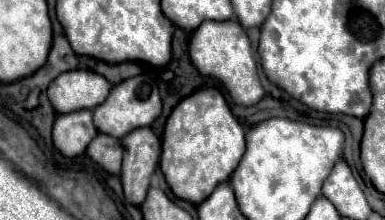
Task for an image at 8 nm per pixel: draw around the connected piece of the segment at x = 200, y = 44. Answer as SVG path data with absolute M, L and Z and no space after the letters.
M234 18L224 20L224 22L206 20L204 24L200 24L192 34L188 54L190 54L192 64L198 68L198 72L220 80L236 104L252 106L264 96L264 88L262 88L258 72L256 72L256 62L252 56L252 46L250 46L248 34L244 28L240 28L238 20L234 20Z

